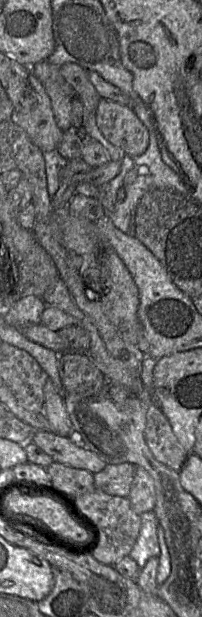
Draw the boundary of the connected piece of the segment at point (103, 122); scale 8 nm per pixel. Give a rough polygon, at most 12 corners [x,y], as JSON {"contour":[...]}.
{"contour":[[102,98],[96,122],[124,155],[147,150],[149,130],[131,107]]}

